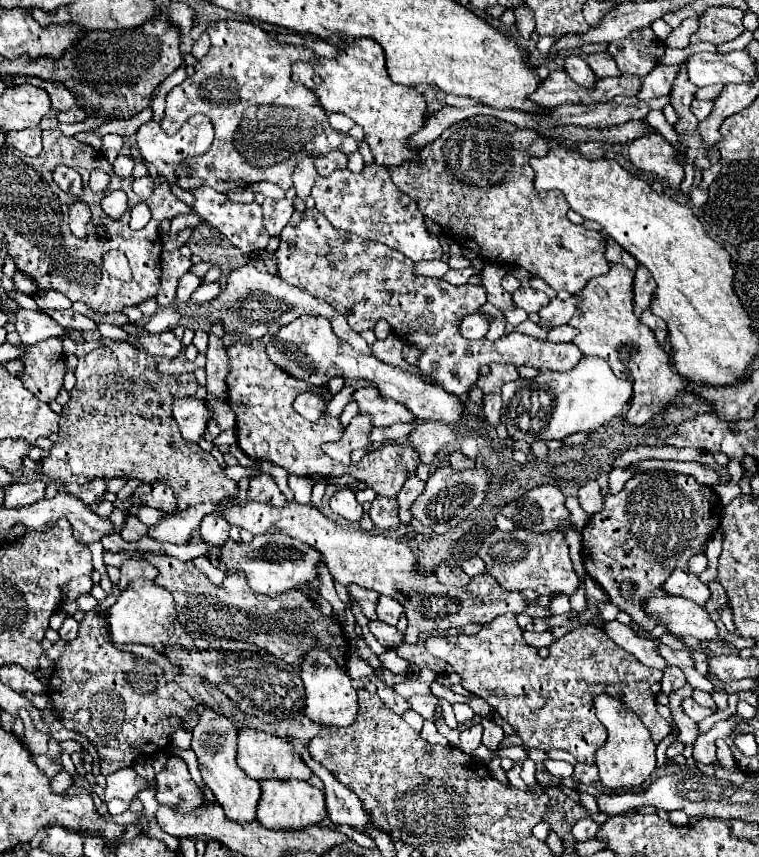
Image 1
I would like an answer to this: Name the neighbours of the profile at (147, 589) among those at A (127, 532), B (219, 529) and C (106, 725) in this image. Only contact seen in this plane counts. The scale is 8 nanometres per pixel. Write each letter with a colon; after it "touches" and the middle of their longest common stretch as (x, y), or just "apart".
A: apart
B: apart
C: touches (107, 627)

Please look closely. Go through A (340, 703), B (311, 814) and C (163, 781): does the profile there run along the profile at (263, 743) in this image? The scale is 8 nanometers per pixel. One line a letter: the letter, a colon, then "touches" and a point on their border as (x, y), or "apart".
A: apart
B: touches (283, 779)
C: apart

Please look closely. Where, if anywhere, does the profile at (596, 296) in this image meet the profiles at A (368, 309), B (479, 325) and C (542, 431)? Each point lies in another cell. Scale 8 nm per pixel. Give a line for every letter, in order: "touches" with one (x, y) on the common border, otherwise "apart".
A: touches (577, 347)
B: apart
C: touches (615, 374)

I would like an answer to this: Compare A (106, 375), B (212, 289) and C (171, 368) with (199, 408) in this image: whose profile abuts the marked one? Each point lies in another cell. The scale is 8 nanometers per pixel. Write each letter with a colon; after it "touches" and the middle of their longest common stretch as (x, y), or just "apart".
A: touches (177, 423)
B: apart
C: apart

